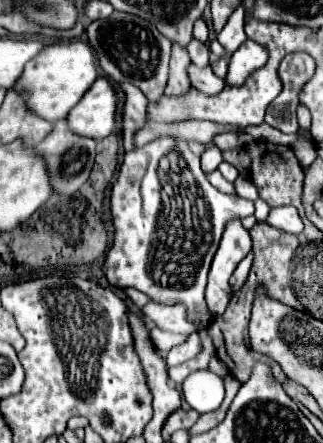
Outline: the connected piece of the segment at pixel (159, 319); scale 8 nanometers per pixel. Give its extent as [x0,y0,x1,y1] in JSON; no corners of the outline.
[142,303,192,333]

